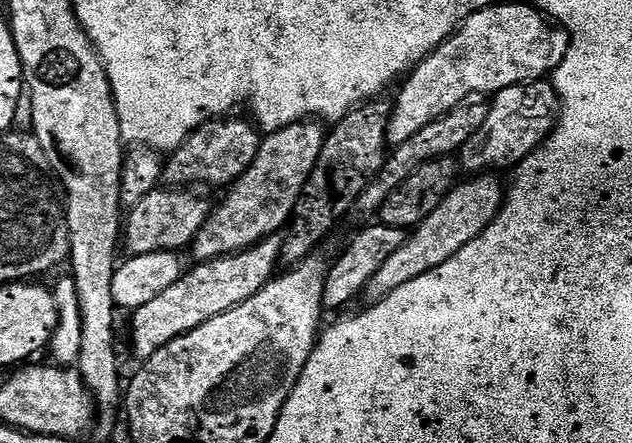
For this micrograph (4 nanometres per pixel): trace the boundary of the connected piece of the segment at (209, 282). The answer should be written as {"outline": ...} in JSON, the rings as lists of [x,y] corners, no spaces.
{"outline":[[[267,237],[260,243],[255,243],[252,247],[247,247],[244,251],[236,251],[232,255],[219,255],[217,259],[208,259],[199,262],[198,267],[187,270],[175,283],[168,285],[162,293],[152,297],[143,307],[137,308],[134,315],[134,343],[143,351],[143,356],[149,357],[157,353],[166,343],[170,343],[176,337],[204,325],[212,317],[248,301],[262,288],[265,283],[269,283],[275,274],[274,266],[280,263],[280,243],[277,238]]]}

